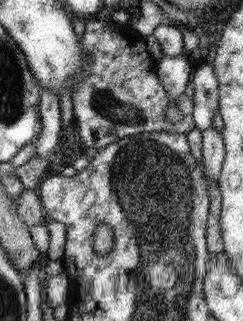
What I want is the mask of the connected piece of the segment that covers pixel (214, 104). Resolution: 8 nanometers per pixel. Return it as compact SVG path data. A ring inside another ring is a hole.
M202 64L191 75L194 84L193 119L195 128L206 131L212 127L214 113L219 108L219 83L212 64Z

